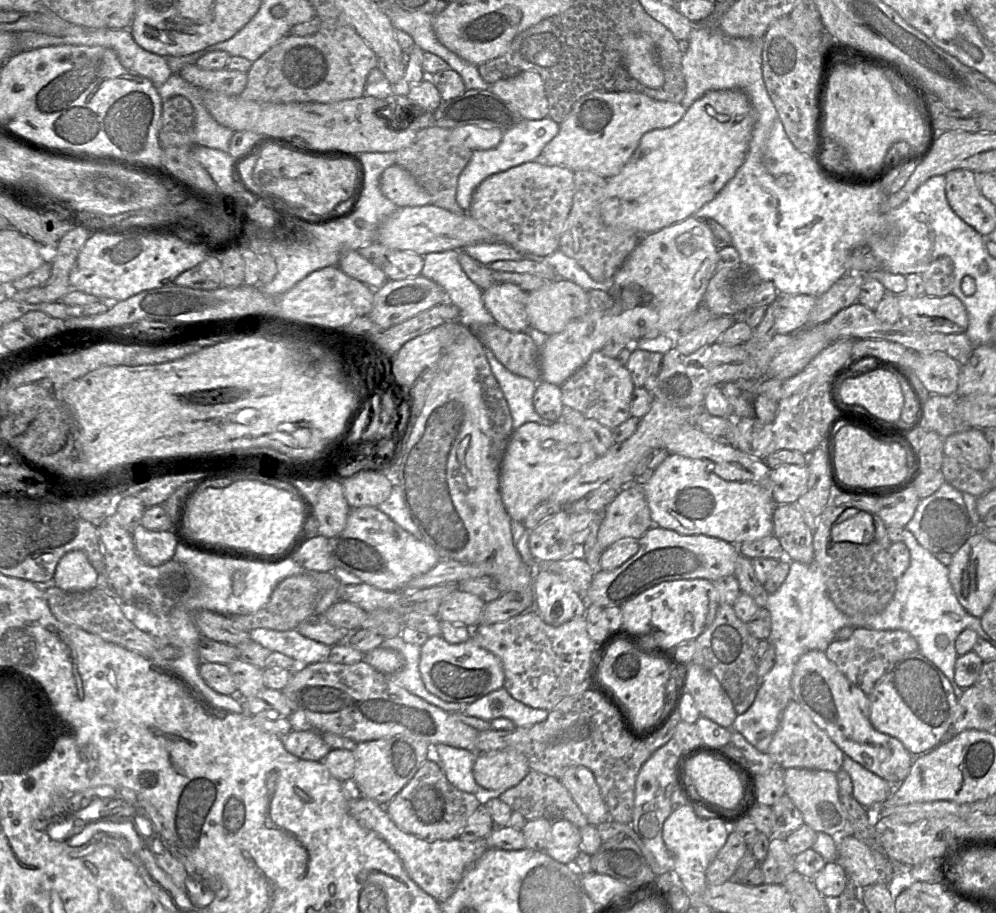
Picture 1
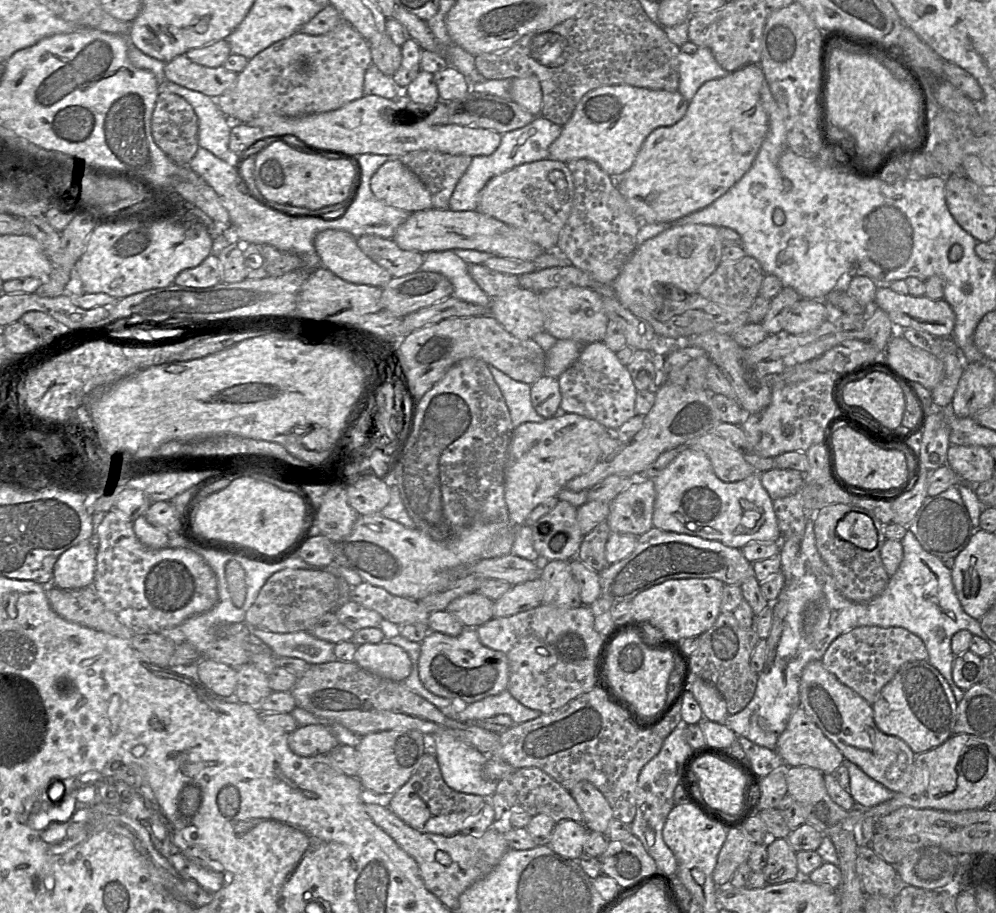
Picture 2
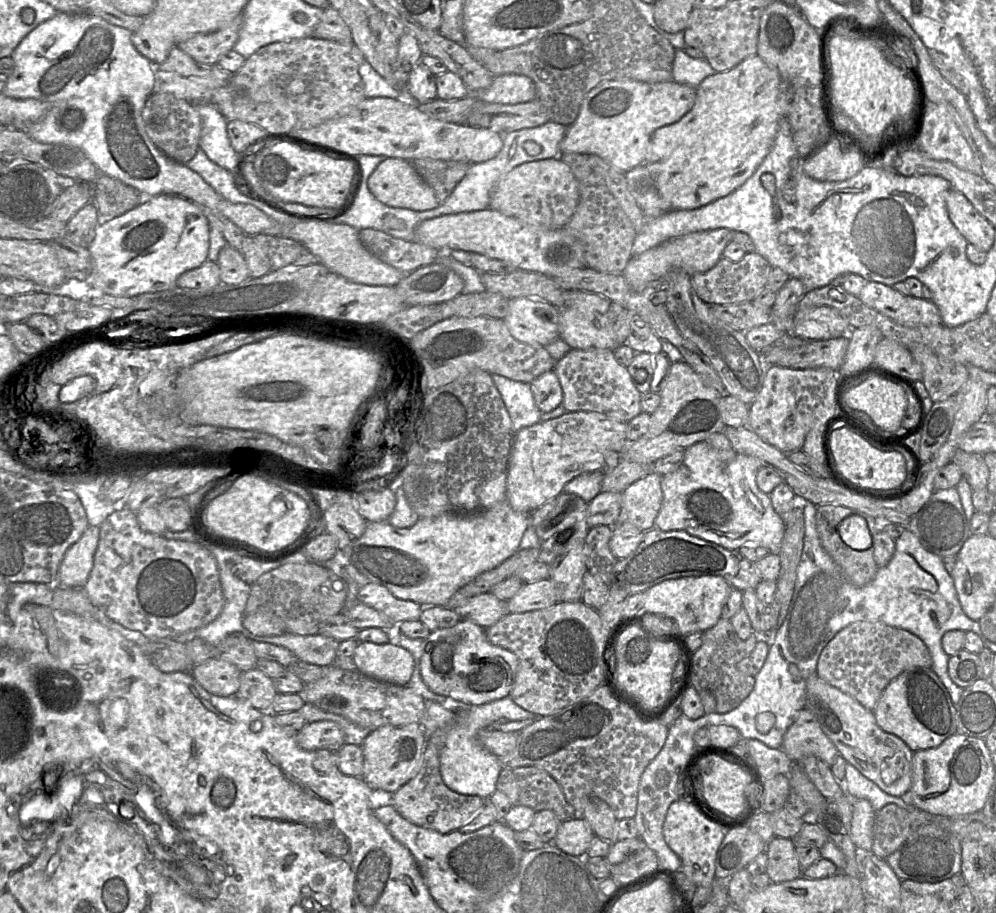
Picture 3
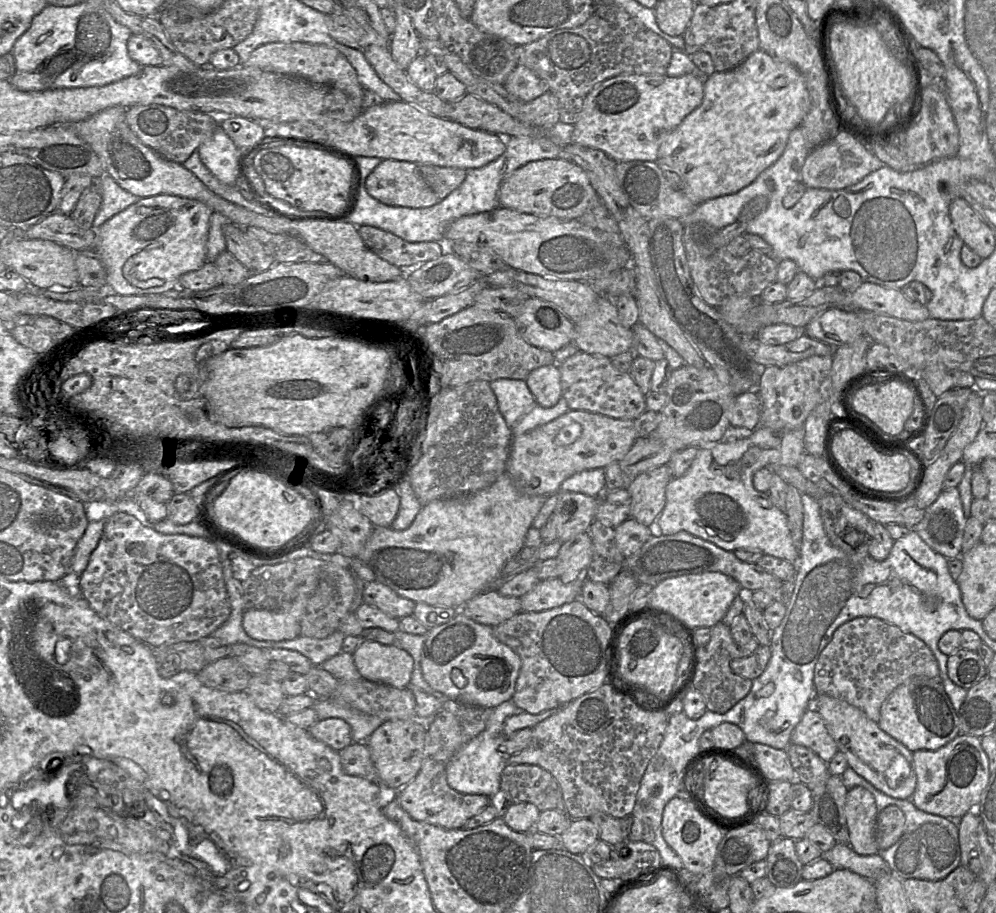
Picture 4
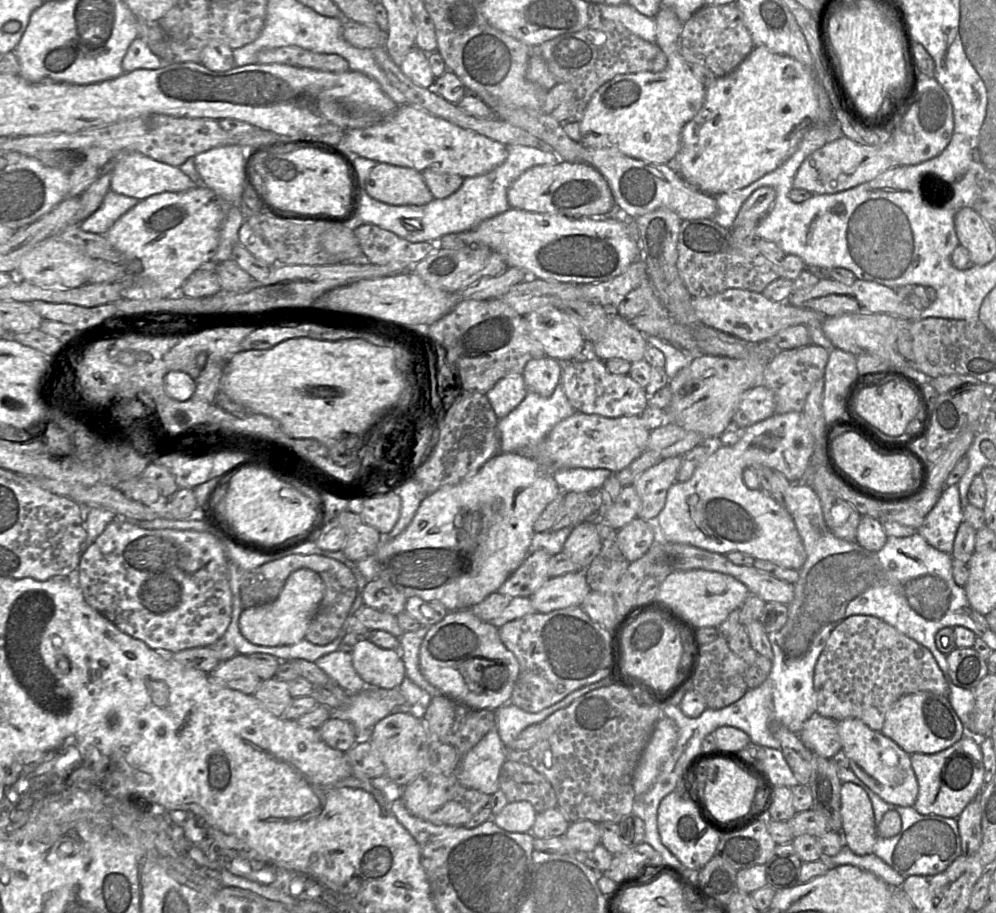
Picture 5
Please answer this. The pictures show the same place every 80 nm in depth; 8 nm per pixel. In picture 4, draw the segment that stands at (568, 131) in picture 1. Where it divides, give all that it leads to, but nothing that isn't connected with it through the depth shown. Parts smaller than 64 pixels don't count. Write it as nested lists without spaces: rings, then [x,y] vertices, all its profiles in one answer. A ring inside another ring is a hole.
[[[621,74],[596,85],[584,100],[571,142],[598,149],[616,162],[656,162],[660,136],[675,129],[700,106],[704,84],[700,75]]]

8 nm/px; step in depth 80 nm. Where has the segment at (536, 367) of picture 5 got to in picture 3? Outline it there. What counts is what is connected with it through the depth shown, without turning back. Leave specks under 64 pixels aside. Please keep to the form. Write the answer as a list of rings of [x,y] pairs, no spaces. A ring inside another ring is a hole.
[[[554,370],[547,371],[530,383],[536,406],[542,413],[553,411],[563,401],[563,391]]]

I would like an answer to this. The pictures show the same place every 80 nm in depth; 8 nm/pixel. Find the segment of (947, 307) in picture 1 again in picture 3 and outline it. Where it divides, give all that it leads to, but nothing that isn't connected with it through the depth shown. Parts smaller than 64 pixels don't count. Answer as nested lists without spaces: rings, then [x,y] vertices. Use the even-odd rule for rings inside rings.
[[[868,282],[857,296],[866,306],[904,326],[942,324],[938,307],[925,298],[903,295],[892,286]]]

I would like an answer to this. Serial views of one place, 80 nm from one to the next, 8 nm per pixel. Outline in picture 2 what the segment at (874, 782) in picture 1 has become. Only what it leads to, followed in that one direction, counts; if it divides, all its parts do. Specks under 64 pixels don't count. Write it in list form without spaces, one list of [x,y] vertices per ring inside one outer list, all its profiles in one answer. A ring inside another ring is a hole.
[[[844,758],[843,763],[849,773],[848,792],[856,806],[872,807],[895,796],[895,792],[870,778],[857,765]]]

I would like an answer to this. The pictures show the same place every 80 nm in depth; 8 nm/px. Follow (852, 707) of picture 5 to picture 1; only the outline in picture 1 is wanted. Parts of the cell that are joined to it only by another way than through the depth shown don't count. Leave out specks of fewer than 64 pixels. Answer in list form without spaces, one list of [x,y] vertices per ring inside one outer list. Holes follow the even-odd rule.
[[[855,628],[847,640],[833,640],[825,653],[844,676],[869,695],[877,681],[904,655],[919,652],[917,640],[904,630]]]

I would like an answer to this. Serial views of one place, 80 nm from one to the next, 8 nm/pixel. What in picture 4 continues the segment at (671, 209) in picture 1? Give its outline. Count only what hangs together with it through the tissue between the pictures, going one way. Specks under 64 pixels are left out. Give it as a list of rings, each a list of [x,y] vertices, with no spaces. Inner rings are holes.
[[[758,49],[737,67],[703,78],[702,103],[672,131],[660,136],[658,163],[674,173],[694,203],[733,194],[752,183],[782,155],[790,133],[809,109],[801,73]]]

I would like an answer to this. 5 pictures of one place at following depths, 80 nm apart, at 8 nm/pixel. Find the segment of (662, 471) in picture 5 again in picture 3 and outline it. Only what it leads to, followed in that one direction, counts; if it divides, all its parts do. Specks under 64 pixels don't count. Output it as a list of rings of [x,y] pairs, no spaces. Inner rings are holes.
[[[649,472],[622,492],[617,524],[631,523],[643,532],[654,527],[663,500],[661,479],[661,475]]]

